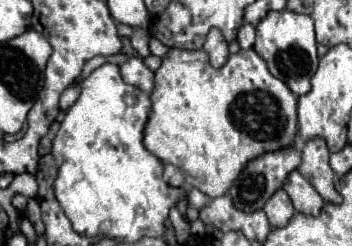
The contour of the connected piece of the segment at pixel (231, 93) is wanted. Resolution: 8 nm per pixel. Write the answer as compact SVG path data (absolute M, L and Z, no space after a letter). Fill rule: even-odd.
M169 50L161 68L155 72L155 90L151 92L151 114L145 126L145 146L161 162L175 164L183 170L185 182L199 188L209 198L223 196L247 162L265 152L277 152L295 144L297 136L297 96L289 86L267 70L267 62L253 50L231 54L219 70L211 68L203 50Z

